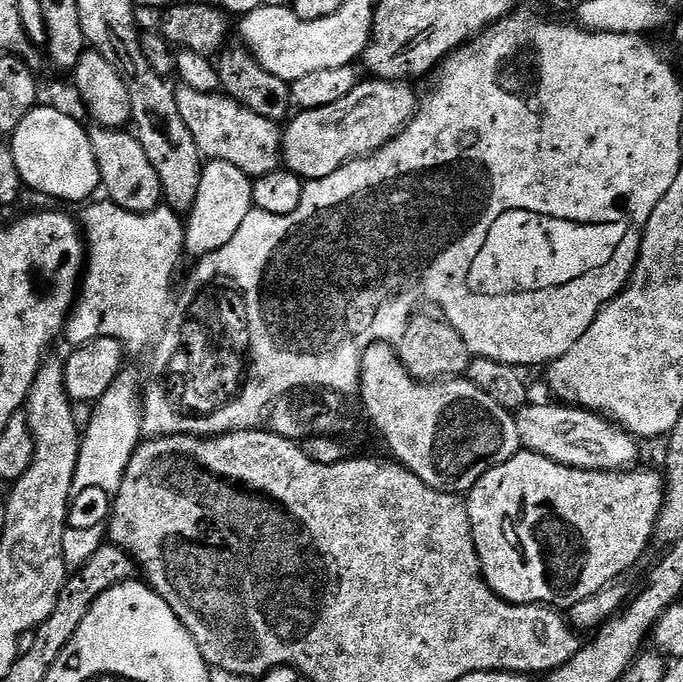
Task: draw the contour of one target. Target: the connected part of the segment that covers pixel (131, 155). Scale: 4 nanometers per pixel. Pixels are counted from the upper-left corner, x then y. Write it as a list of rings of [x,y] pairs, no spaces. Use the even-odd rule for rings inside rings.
[[[88,128],[90,146],[94,150],[94,158],[98,162],[100,182],[103,191],[108,191],[107,199],[127,212],[149,213],[161,207],[162,189],[160,179],[142,146],[136,141],[135,135],[128,130]]]

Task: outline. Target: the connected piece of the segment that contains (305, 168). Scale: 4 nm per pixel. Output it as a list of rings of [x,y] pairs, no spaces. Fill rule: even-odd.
[[[370,78],[330,106],[299,111],[282,134],[282,160],[287,171],[305,181],[321,180],[349,161],[384,148],[419,112],[420,98],[412,86],[403,81]]]

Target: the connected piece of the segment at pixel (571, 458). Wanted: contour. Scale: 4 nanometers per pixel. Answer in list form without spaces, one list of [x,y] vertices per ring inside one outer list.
[[[532,402],[515,413],[520,442],[527,451],[537,452],[554,462],[565,464],[571,468],[585,468],[595,472],[619,472],[631,469],[635,465],[632,463],[640,456],[639,450],[636,449],[637,437],[621,428],[619,423],[579,406],[565,406],[560,402],[551,403],[535,404]]]

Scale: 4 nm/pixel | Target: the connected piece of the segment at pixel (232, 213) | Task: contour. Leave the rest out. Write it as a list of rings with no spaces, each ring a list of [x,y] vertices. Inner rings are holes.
[[[214,160],[203,165],[198,186],[197,207],[187,213],[184,230],[184,247],[187,255],[201,258],[216,251],[234,234],[238,234],[238,226],[246,222],[246,214],[253,210],[252,203],[253,181],[238,166],[230,166],[230,162]]]

